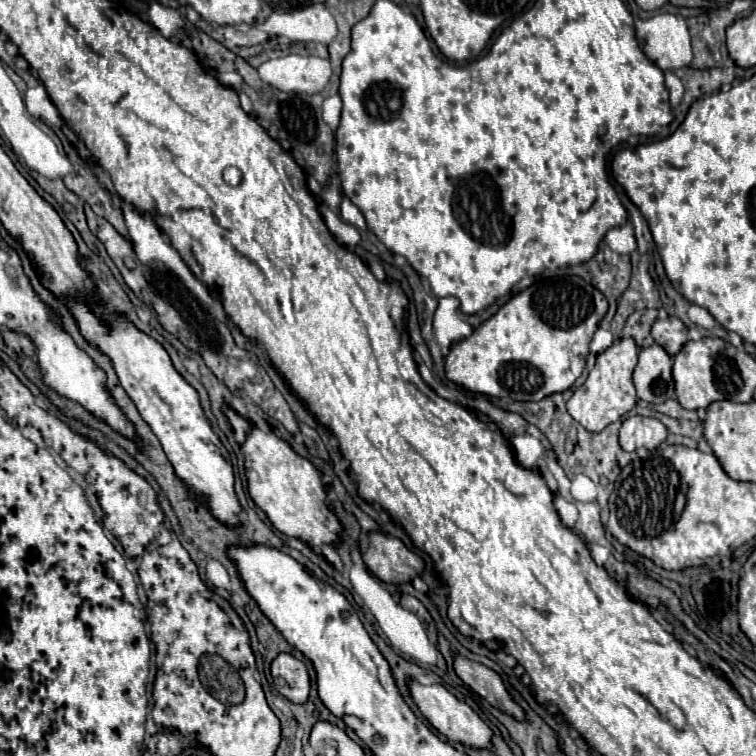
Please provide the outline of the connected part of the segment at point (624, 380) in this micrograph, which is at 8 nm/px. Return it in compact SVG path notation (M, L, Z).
M620 338L614 340L614 344L604 350L602 354L598 354L596 358L596 366L590 370L586 382L574 390L572 398L568 400L566 408L570 412L570 416L584 426L588 432L600 432L604 430L608 424L620 420L624 414L628 414L638 398L636 398L636 388L632 384L632 372L636 368L638 362L638 346L632 338Z

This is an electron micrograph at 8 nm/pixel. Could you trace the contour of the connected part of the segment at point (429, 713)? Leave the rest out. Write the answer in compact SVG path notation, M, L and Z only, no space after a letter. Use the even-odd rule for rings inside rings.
M412 682L412 684L410 684L410 694L412 694L416 706L420 708L422 716L424 716L440 734L444 734L448 740L460 742L460 744L470 746L470 748L490 748L490 746L492 746L492 736L494 736L494 732L488 728L488 724L486 724L466 702L460 702L456 696L452 696L444 686L440 686L440 684L422 686L422 684L418 684L418 682Z

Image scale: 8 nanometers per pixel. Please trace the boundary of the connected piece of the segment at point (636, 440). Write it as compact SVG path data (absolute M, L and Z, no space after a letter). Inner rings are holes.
M630 416L622 422L620 446L626 452L634 452L640 446L654 450L666 440L666 436L668 436L668 430L660 420L644 418L644 416Z

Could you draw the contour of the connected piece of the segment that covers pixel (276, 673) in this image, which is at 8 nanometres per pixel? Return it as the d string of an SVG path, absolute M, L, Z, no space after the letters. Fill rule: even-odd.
M278 654L270 666L274 688L294 704L304 704L310 692L306 666L292 654Z

